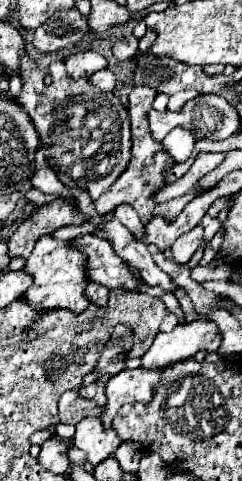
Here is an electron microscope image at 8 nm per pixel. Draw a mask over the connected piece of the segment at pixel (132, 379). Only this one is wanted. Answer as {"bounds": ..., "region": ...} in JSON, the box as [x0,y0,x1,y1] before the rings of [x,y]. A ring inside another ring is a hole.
{"bounds":[100,369,162,427],"region":[[[134,369],[134,371],[122,371],[106,383],[106,411],[100,417],[104,427],[112,427],[112,417],[124,403],[134,403],[134,401],[150,401],[154,387],[162,379],[162,369]]]}

